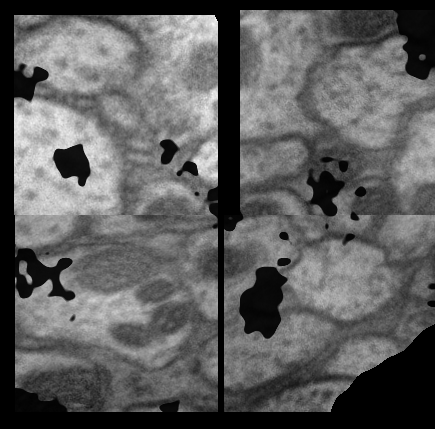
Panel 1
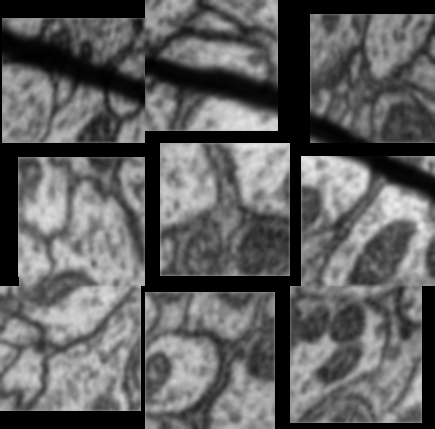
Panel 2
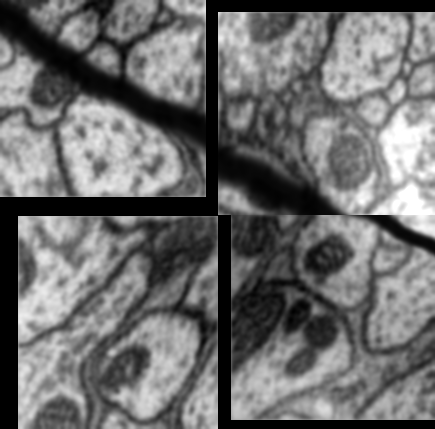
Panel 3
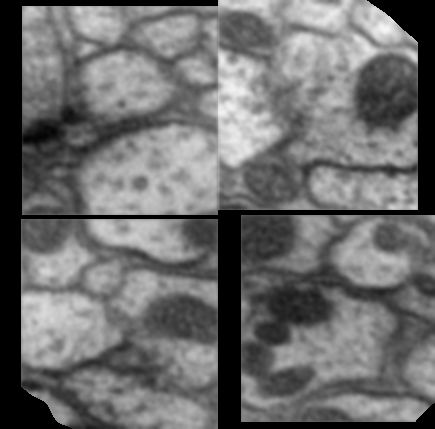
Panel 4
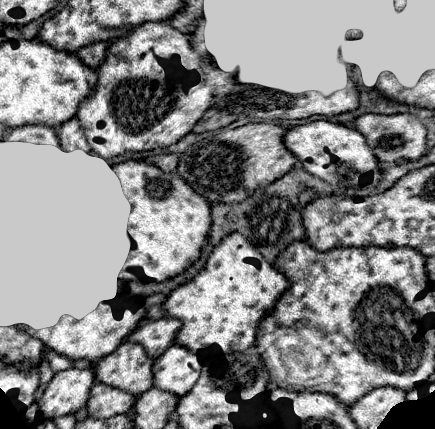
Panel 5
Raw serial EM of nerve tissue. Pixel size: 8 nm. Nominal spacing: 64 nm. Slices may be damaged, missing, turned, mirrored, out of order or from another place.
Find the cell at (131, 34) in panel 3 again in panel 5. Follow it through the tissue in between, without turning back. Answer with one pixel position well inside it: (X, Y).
(67, 391)

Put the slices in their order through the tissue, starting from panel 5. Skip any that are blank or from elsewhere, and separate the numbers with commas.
5, 4, 2, 1, 3

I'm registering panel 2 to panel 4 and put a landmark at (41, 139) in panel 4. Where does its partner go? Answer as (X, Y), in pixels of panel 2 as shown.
(345, 68)

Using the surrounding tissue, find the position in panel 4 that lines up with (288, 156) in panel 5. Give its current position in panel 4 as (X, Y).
(327, 236)

